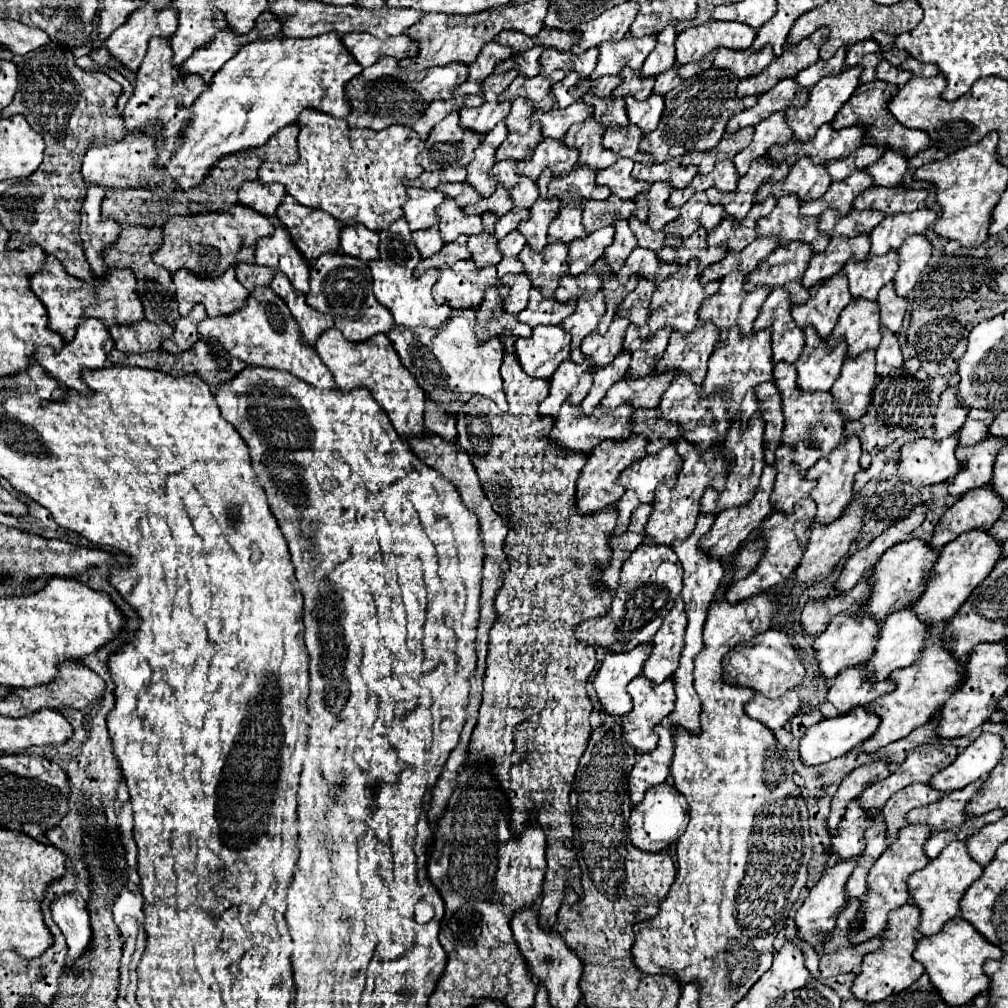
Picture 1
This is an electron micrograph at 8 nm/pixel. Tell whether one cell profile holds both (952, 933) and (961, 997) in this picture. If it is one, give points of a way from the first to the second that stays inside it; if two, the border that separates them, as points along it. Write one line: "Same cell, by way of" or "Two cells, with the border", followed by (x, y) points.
Same cell, by way of (951, 961)

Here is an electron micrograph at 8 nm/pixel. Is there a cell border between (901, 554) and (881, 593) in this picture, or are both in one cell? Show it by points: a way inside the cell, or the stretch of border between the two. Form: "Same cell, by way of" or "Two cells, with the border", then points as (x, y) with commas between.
Same cell, by way of (886, 574)

